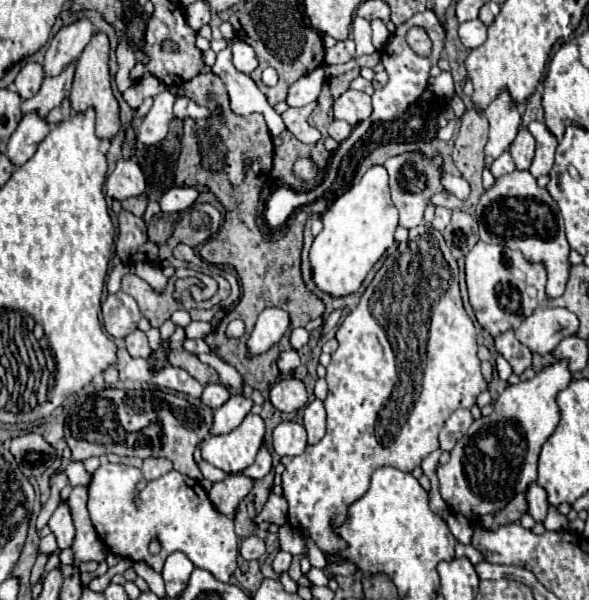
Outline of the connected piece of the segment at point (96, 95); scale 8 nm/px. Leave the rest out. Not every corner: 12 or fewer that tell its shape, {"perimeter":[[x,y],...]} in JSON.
{"perimeter":[[94,34],[78,58],[70,106],[96,110],[96,136],[120,130],[110,88],[108,38]]}

